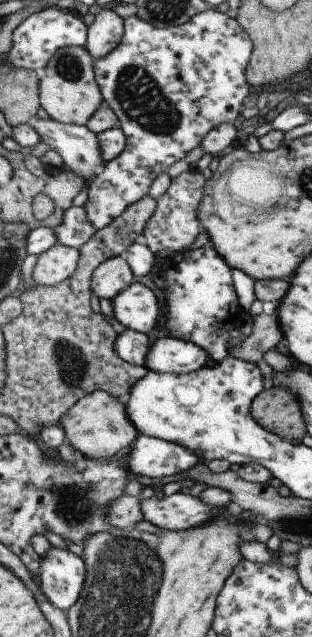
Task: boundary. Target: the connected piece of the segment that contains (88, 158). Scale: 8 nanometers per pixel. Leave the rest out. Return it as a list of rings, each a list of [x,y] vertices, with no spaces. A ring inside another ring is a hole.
[[[49,116],[46,119],[36,117],[31,124],[40,133],[42,143],[62,155],[63,169],[68,174],[90,181],[90,177],[98,173],[104,157],[97,133],[90,131],[86,125],[66,124]]]

